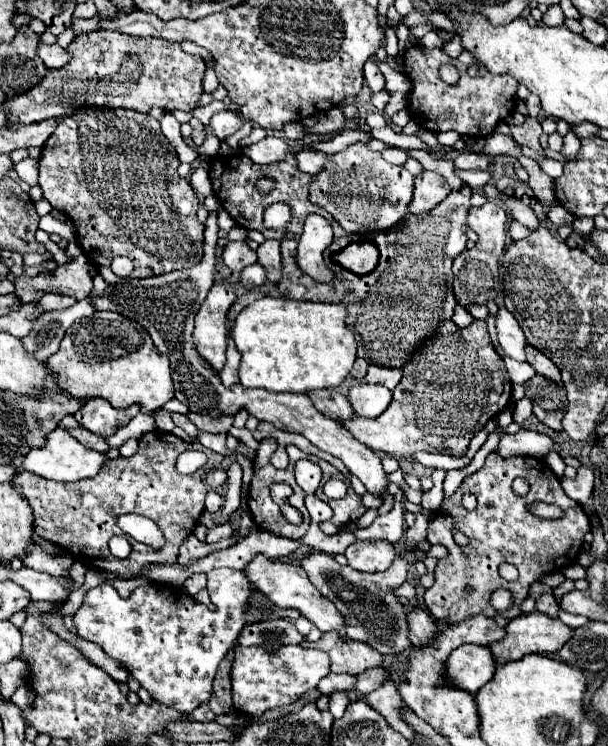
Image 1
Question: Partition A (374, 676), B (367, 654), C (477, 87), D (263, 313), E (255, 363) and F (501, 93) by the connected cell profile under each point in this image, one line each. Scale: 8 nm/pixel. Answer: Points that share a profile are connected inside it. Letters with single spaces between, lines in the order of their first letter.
A
B
C F
D E

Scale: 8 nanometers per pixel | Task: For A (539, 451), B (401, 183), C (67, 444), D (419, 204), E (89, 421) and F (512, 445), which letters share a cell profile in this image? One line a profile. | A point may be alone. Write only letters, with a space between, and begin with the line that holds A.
A F
B
C
D
E

